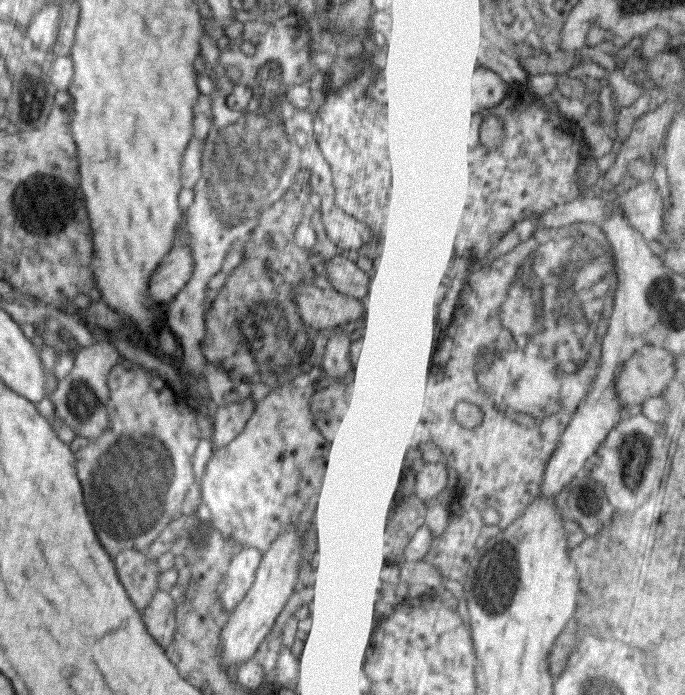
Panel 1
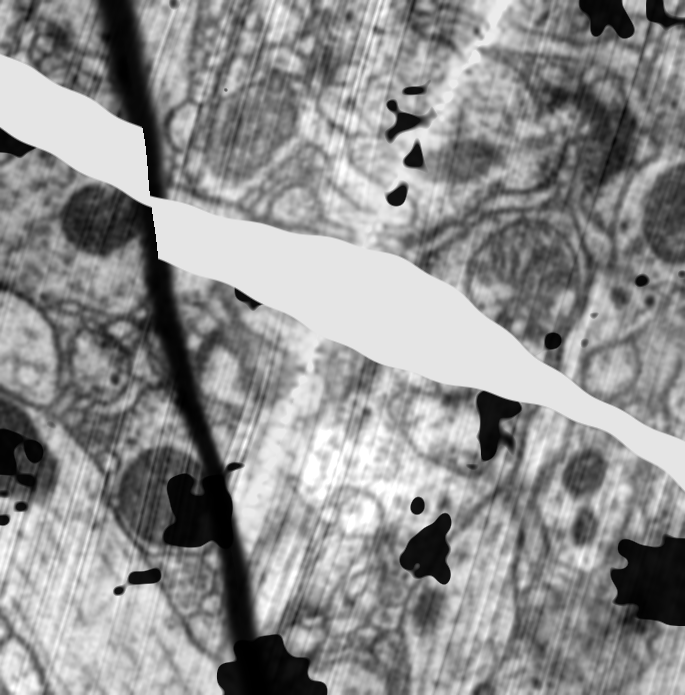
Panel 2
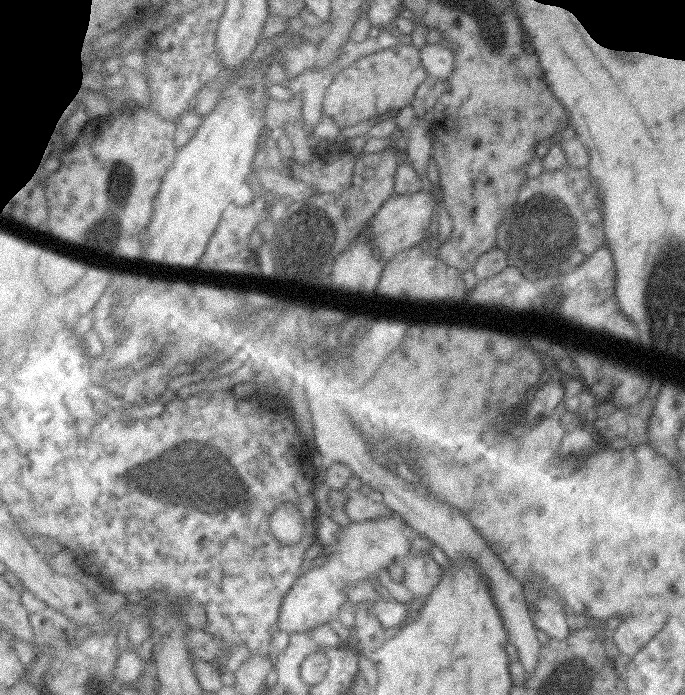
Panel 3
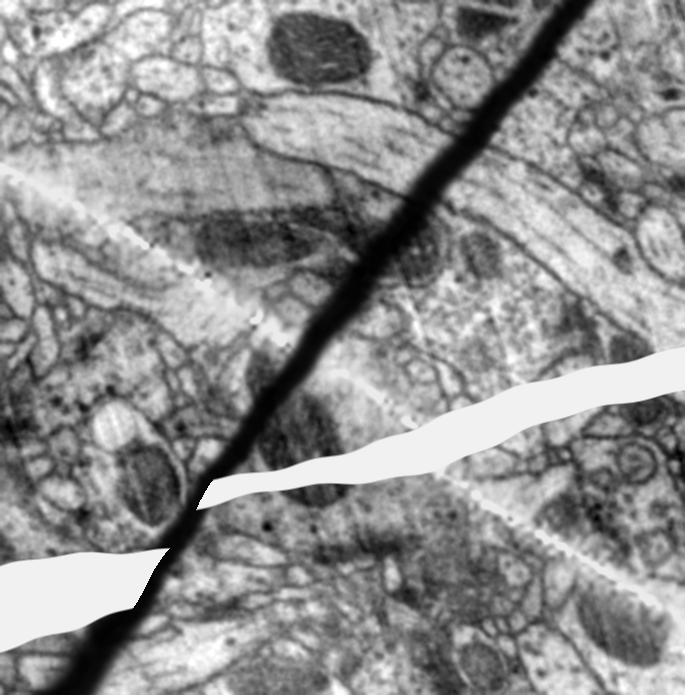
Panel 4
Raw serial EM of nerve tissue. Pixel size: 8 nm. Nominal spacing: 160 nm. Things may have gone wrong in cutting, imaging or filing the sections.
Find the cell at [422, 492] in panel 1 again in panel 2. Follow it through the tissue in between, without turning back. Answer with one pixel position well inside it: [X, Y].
[357, 518]

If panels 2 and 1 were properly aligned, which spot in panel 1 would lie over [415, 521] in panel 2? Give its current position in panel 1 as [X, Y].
[486, 484]

